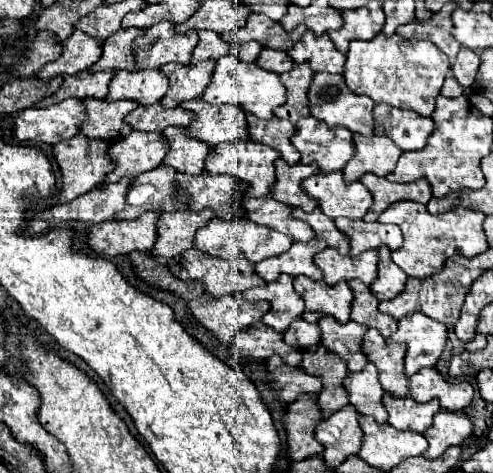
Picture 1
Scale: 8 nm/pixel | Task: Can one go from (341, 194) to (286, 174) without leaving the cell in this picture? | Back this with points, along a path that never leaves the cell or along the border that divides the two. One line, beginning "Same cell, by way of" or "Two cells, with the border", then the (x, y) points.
Two cells, with the border (316, 208), (314, 200), (310, 200), (310, 197), (306, 196), (305, 192), (302, 192), (301, 183), (318, 172)

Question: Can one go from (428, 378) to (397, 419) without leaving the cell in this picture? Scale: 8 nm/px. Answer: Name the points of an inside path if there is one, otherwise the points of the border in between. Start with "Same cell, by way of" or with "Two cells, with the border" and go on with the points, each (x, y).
Two cells, with the border (408, 396), (410, 397), (410, 400), (415, 400), (418, 404), (426, 403), (427, 401), (438, 400), (438, 404), (440, 404), (441, 410)

